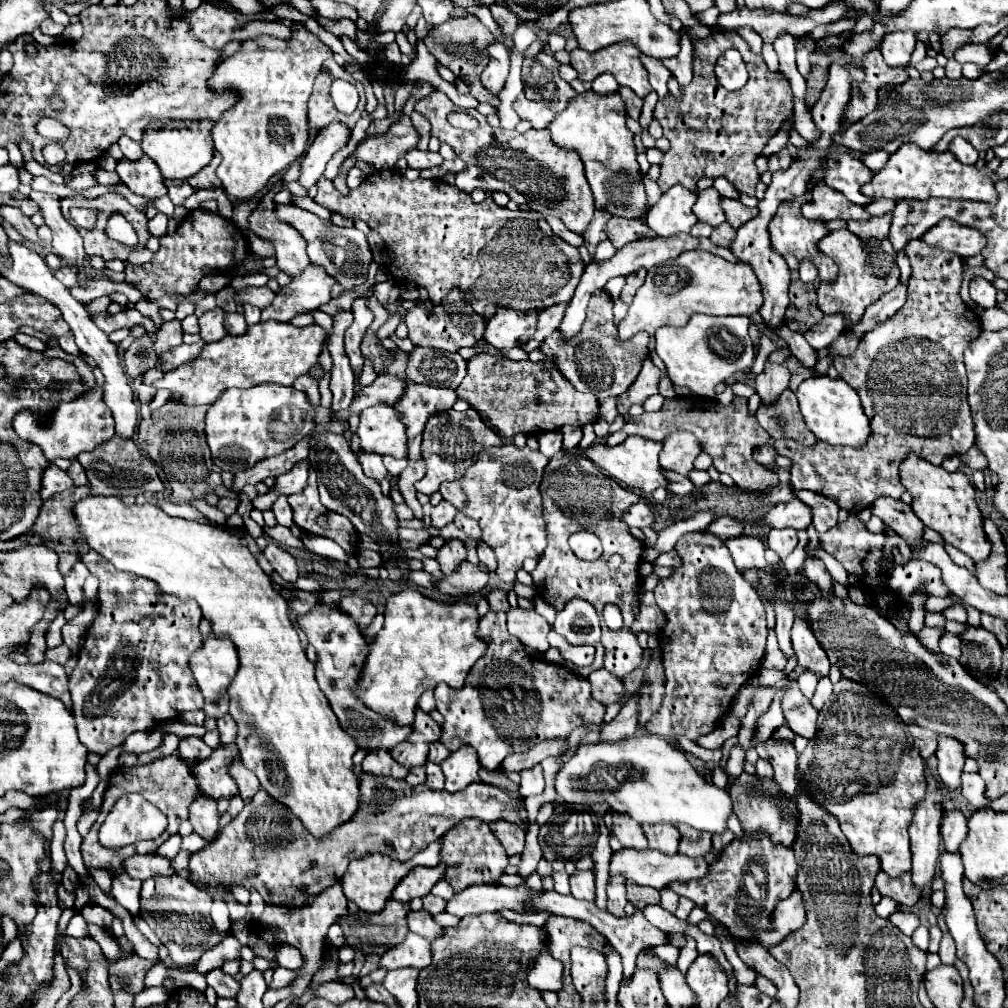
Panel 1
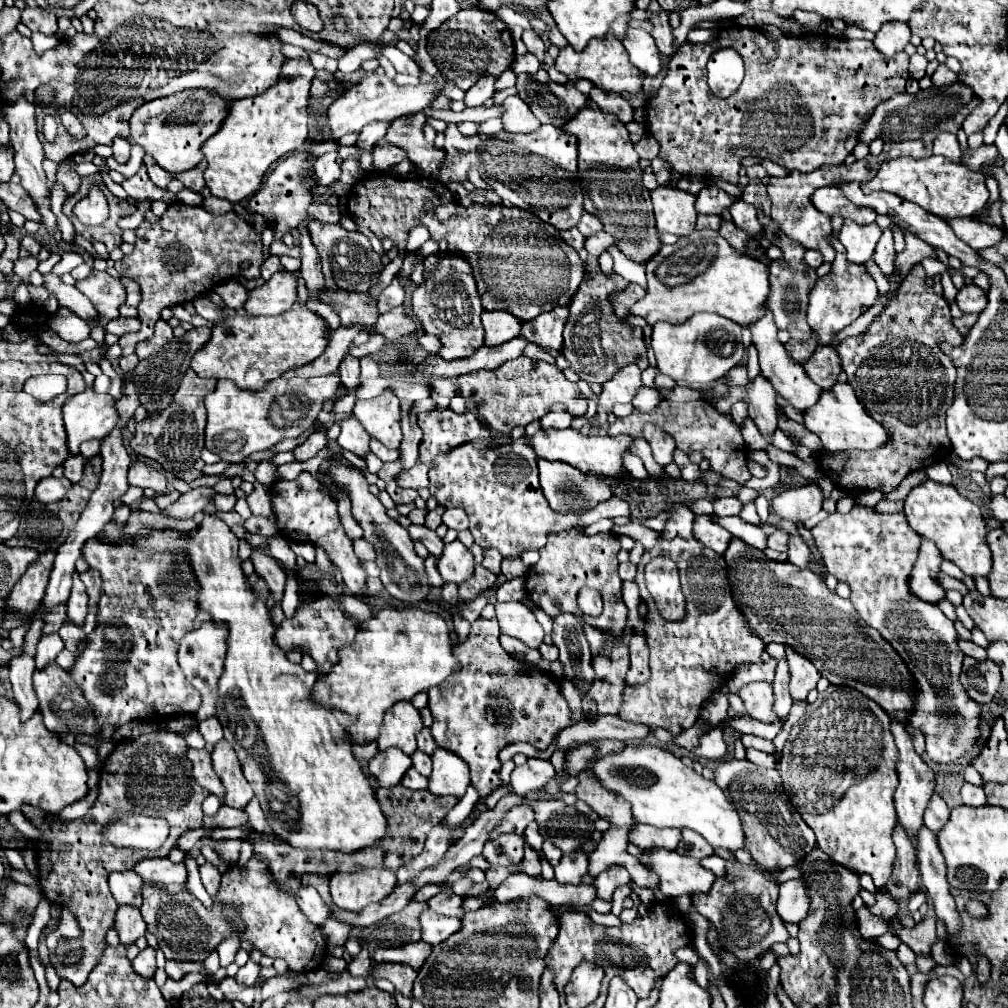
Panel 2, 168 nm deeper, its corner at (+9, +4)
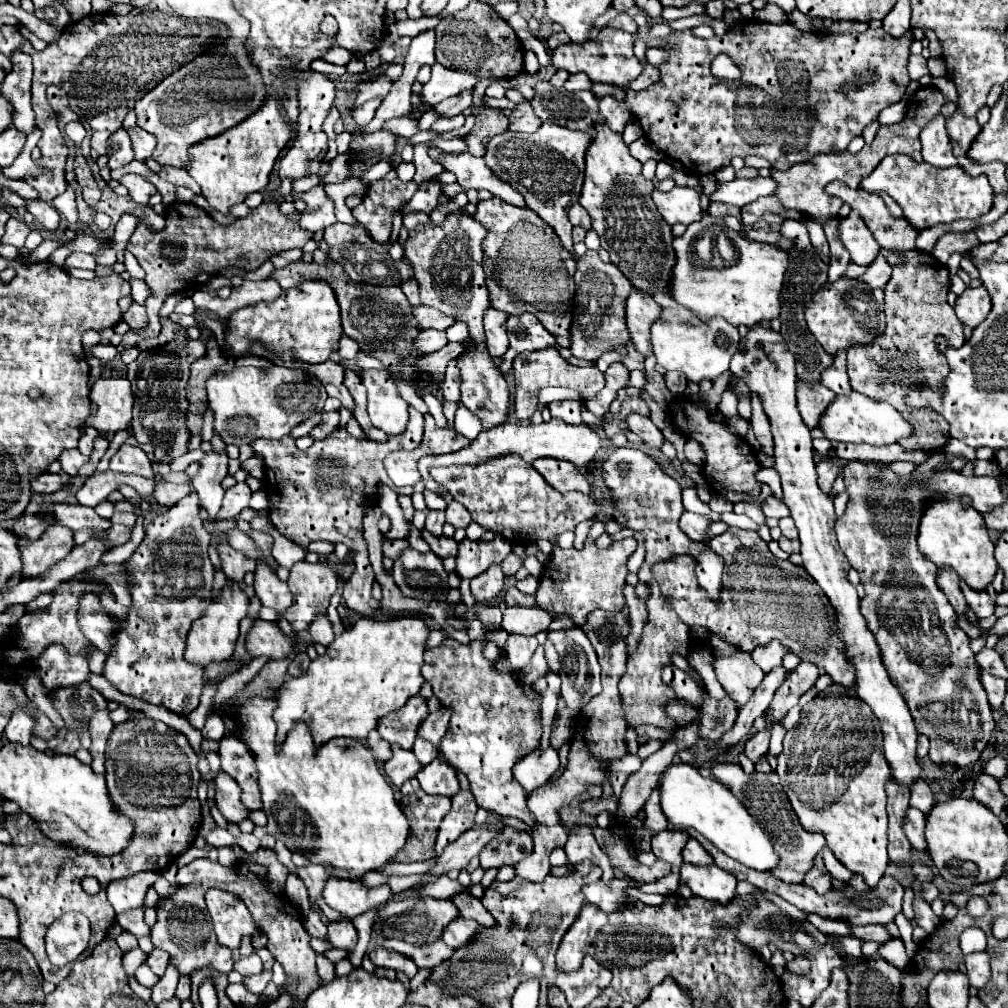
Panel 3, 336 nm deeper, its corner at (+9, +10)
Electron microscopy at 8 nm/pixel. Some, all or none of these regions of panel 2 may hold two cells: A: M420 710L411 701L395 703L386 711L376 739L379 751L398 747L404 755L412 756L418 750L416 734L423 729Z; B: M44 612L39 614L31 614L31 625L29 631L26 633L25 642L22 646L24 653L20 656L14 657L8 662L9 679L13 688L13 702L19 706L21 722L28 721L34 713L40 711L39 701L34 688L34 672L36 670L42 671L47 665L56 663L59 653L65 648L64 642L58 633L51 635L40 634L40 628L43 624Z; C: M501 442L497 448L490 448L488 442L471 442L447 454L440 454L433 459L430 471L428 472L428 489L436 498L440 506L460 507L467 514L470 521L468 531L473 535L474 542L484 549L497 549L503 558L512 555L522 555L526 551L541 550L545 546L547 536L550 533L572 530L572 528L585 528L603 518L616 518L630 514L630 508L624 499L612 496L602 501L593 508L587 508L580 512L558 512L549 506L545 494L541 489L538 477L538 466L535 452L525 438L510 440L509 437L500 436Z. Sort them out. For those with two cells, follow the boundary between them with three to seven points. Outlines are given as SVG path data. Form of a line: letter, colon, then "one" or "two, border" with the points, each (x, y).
A: one
B: two, border (42, 635), (35, 644), (34, 663), (36, 669)
C: one

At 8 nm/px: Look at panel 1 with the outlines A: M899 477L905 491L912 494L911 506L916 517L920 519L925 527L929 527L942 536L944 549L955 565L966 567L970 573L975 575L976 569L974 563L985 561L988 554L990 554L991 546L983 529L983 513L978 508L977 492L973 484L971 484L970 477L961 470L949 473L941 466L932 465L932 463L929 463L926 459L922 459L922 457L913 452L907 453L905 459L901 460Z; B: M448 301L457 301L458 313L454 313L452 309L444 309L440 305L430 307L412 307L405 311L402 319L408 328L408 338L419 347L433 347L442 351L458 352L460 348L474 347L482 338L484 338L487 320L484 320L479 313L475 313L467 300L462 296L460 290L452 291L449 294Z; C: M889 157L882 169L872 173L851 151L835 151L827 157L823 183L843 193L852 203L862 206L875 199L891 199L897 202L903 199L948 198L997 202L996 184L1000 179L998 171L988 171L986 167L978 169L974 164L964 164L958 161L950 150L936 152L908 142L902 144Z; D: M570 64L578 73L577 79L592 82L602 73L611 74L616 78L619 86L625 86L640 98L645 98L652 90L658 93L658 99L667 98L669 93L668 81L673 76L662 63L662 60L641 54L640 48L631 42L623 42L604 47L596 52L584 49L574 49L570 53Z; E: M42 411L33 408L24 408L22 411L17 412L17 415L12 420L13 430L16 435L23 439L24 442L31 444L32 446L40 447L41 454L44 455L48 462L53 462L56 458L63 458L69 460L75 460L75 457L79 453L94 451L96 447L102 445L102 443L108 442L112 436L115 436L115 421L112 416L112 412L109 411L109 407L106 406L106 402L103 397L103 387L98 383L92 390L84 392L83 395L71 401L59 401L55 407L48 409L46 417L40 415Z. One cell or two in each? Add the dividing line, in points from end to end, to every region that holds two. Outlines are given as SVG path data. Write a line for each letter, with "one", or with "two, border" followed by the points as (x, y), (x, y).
A: two, border (944, 544), (948, 542), (975, 561)
B: one
C: two, border (873, 173), (871, 178), (860, 188), (871, 200)
D: two, border (641, 54), (640, 60), (647, 71), (649, 85), (653, 89)
E: one

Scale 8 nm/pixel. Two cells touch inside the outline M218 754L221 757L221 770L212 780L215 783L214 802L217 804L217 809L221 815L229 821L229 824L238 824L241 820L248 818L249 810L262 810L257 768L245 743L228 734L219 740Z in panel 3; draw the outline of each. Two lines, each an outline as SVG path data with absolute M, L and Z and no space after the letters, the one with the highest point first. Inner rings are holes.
M228 734L219 740L221 770L226 771L240 787L242 803L248 810L262 810L257 768L245 743Z
M220 770L215 779L215 803L221 815L230 823L238 824L248 818L249 810L242 803L240 787L226 771Z

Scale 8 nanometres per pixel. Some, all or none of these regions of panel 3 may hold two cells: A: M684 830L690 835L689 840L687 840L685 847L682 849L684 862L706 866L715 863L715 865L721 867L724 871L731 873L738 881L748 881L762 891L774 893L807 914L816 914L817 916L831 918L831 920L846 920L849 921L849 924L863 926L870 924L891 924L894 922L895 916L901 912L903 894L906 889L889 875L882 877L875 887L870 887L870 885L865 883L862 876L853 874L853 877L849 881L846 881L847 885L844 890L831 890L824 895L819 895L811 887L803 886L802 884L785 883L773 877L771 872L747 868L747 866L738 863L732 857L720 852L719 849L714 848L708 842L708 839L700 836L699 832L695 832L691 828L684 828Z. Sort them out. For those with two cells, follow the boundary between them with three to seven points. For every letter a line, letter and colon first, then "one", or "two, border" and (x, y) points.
A: two, border (690, 837), (694, 836), (699, 841), (714, 862)

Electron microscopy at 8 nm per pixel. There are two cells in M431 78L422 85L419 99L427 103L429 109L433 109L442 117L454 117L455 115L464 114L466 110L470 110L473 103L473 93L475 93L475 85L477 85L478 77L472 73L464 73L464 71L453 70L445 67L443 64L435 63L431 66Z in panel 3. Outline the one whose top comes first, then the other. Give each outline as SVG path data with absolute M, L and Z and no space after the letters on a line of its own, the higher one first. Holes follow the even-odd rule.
M435 63L431 66L431 78L422 85L419 99L433 108L434 105L446 101L449 97L459 96L459 93L469 91L477 85L478 77L472 73L453 70L443 64Z
M475 88L459 93L459 96L449 97L446 101L434 105L431 109L442 117L454 117L455 115L464 114L466 110L470 110L473 103L473 93L475 93Z

